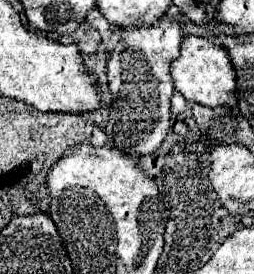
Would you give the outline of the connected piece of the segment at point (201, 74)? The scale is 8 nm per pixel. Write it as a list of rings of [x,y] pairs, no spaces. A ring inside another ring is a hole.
[[[187,36],[181,42],[181,56],[171,64],[171,76],[175,82],[175,90],[181,92],[189,102],[197,102],[209,108],[237,106],[237,78],[229,54],[207,38]]]

